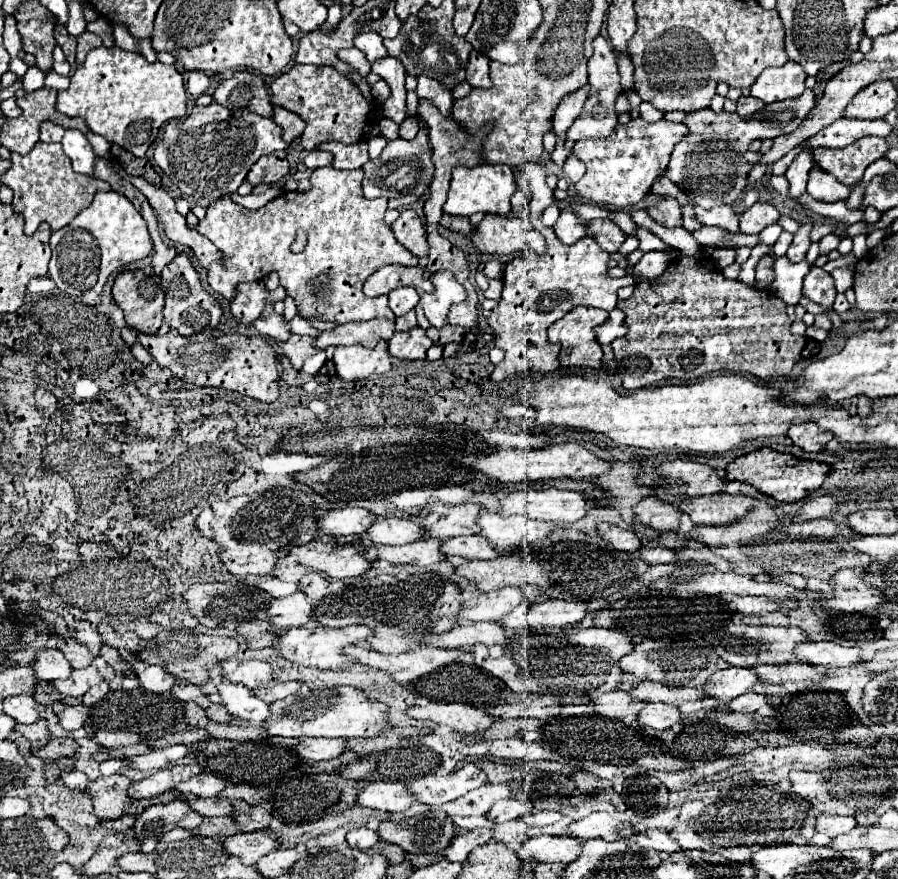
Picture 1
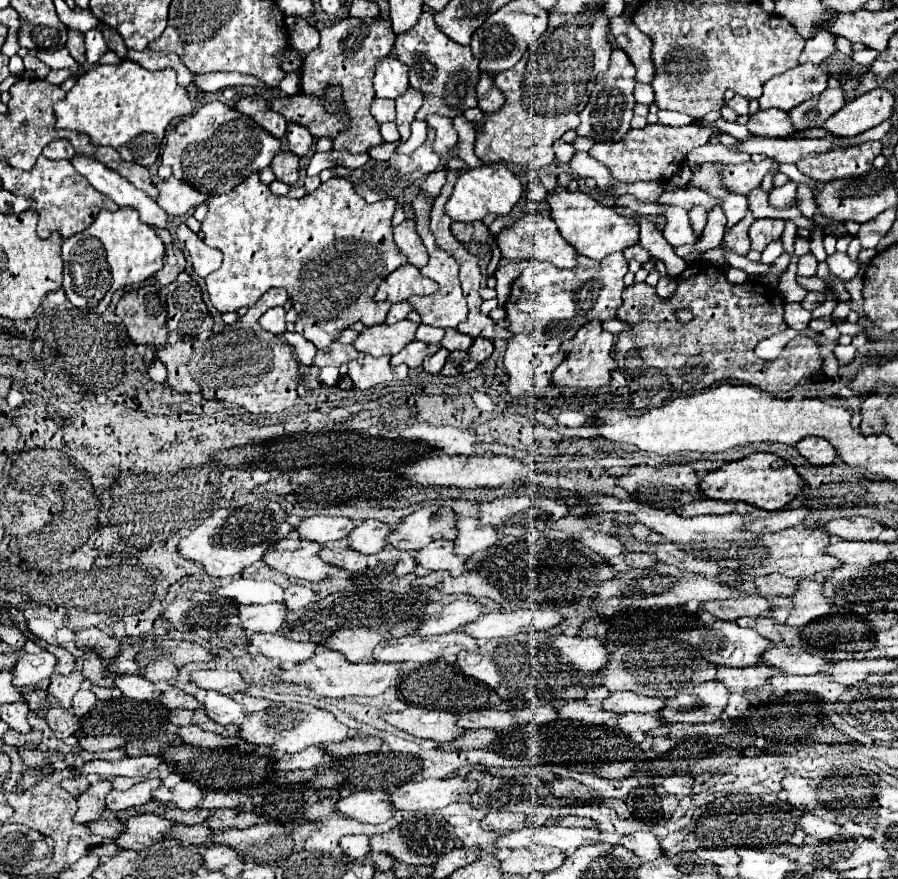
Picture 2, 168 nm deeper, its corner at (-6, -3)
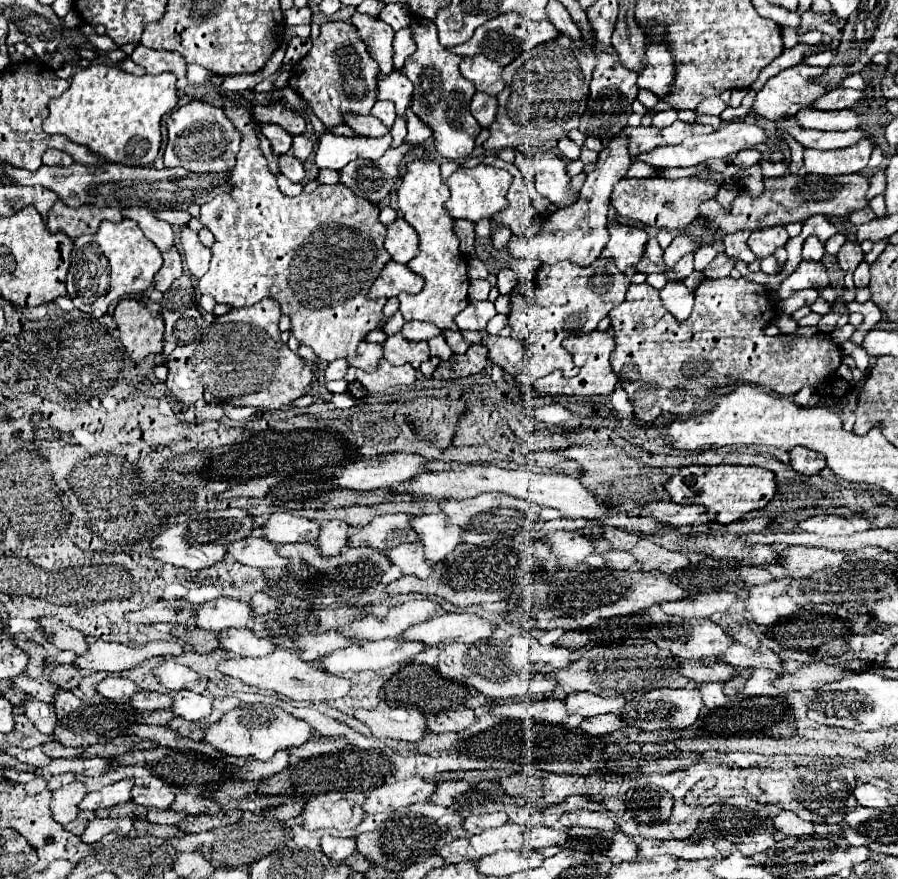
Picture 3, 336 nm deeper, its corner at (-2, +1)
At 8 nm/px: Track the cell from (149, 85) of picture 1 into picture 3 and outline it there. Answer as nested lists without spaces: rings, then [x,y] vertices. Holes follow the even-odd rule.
[[[91,65],[73,75],[71,87],[49,103],[49,117],[43,131],[65,135],[77,145],[85,145],[109,163],[151,165],[161,145],[161,117],[177,105],[173,73],[135,77],[119,67]]]

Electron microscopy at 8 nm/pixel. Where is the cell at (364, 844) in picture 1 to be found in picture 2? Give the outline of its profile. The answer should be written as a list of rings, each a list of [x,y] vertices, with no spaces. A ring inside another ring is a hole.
[[[347,835],[341,839],[341,849],[351,859],[359,859],[371,851],[369,849],[369,837],[367,835]]]

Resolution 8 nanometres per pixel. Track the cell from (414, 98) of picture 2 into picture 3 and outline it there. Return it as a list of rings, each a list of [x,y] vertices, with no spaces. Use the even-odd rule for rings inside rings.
[[[397,117],[393,129],[391,129],[391,135],[393,135],[393,141],[391,141],[391,147],[399,147],[403,141],[405,141],[405,135],[407,135],[407,127],[405,127],[405,121],[401,117]]]

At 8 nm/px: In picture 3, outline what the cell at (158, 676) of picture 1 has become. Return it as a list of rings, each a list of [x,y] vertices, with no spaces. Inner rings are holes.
[[[107,675],[103,681],[99,681],[95,685],[95,689],[105,699],[111,699],[111,701],[117,701],[117,703],[125,703],[137,691],[137,685],[133,685],[129,679]]]

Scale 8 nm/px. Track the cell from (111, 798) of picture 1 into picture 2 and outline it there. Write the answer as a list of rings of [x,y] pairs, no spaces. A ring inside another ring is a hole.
[[[99,781],[99,783],[91,785],[85,793],[81,793],[77,797],[79,811],[75,815],[75,821],[77,823],[89,823],[89,821],[99,819],[105,811],[105,797],[107,797],[109,791],[111,791],[111,783]]]

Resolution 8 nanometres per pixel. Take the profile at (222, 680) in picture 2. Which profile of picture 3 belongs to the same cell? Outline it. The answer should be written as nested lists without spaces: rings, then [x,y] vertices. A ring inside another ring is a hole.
[[[163,661],[161,665],[157,665],[153,671],[153,677],[165,685],[169,691],[181,691],[181,689],[189,689],[189,691],[197,691],[203,693],[207,687],[207,679],[197,675],[195,671],[191,671],[185,665],[179,665],[175,661]]]

